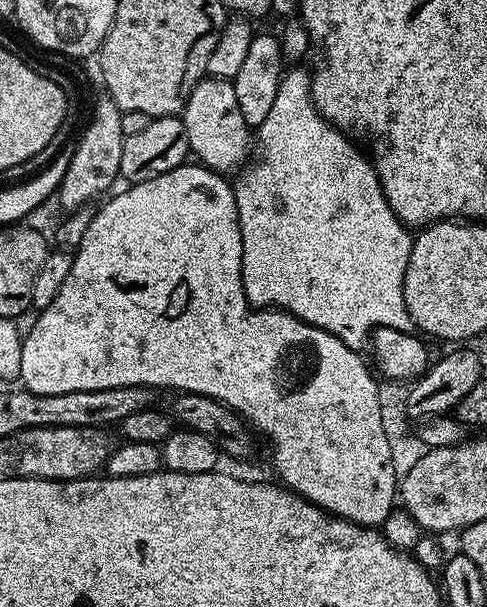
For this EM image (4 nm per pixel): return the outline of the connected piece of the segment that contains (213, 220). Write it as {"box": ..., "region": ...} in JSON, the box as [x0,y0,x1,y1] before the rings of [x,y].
{"box":[19,164,398,528],"region":[[[185,164],[170,172],[162,172],[162,176],[154,176],[154,180],[131,183],[124,188],[128,190],[121,194],[113,193],[107,199],[109,202],[100,211],[97,209],[93,213],[90,228],[86,228],[86,236],[82,236],[82,244],[72,254],[72,267],[70,276],[66,276],[66,284],[58,288],[58,296],[54,296],[48,307],[35,315],[36,323],[26,330],[19,381],[23,389],[46,396],[123,386],[165,386],[168,392],[210,396],[235,410],[259,437],[261,434],[272,445],[272,466],[281,478],[277,479],[287,489],[336,518],[344,518],[359,526],[380,528],[397,501],[398,477],[391,463],[390,443],[382,428],[379,407],[382,387],[376,383],[377,375],[369,363],[369,367],[364,363],[363,353],[342,344],[338,336],[322,328],[314,328],[284,310],[254,308],[248,303],[242,288],[242,232],[236,207],[236,191],[224,178],[227,177],[223,173],[209,170],[207,166]]]}

